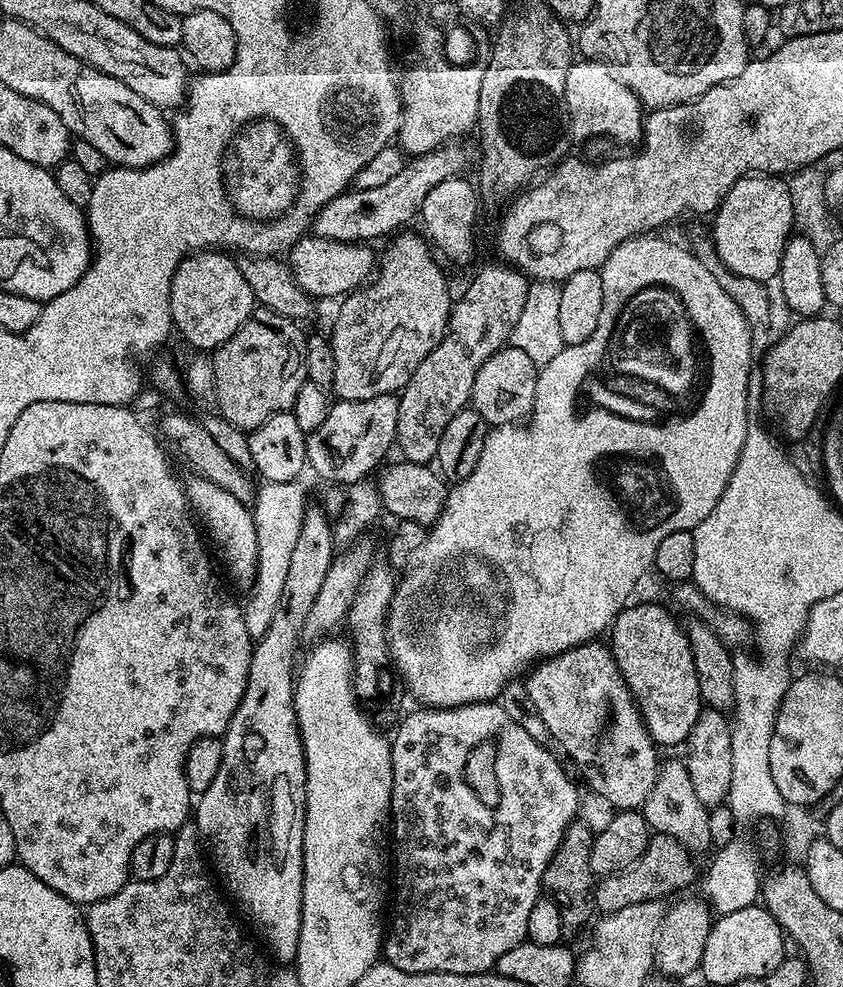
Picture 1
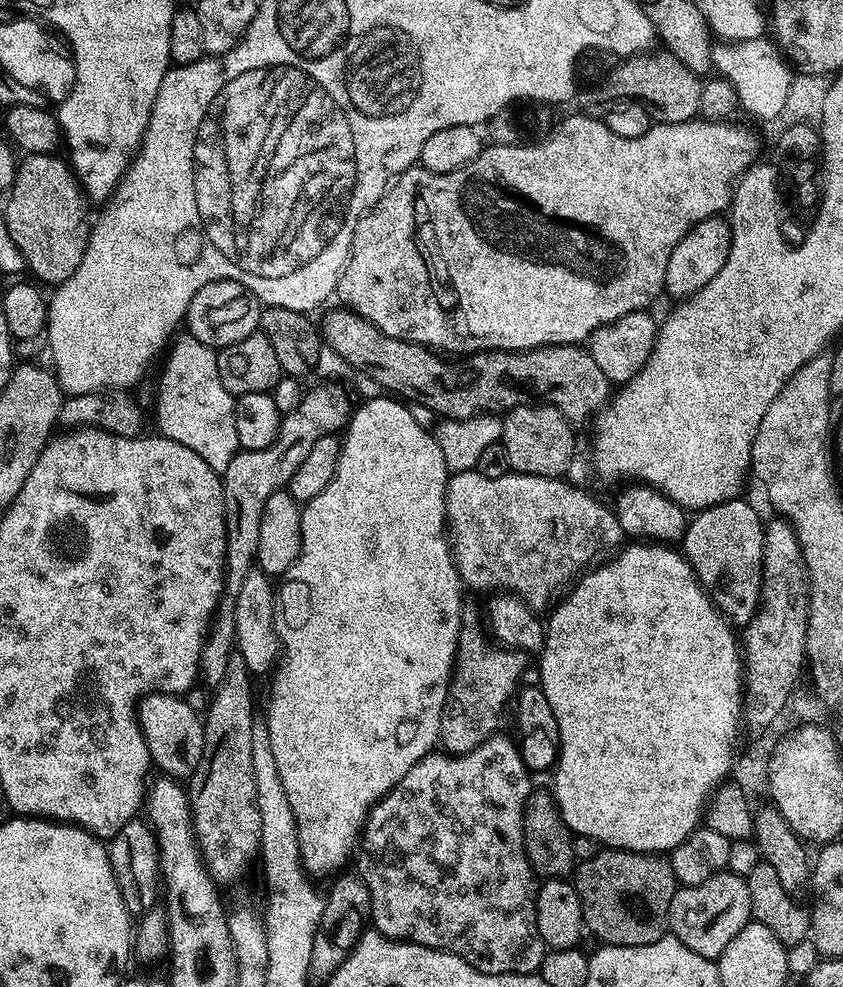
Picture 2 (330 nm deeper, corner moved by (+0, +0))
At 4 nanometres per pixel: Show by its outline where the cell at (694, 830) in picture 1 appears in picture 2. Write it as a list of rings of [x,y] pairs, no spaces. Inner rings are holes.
[[[727,870],[706,878],[706,882],[701,884],[686,884],[677,887],[668,911],[668,927],[671,935],[677,936],[683,944],[690,946],[690,950],[694,950],[694,954],[702,954],[702,958],[707,960],[719,958],[722,950],[730,946],[730,938],[734,938],[734,934],[738,934],[738,930],[745,928],[752,919],[752,903],[747,879],[735,876],[733,872]]]

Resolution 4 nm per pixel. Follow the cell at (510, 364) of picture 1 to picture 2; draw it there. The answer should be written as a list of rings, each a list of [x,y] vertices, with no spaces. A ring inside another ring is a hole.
[[[543,402],[520,404],[510,409],[503,417],[504,435],[502,443],[506,450],[509,469],[521,476],[550,476],[560,478],[565,475],[564,471],[572,464],[576,456],[576,436],[572,433],[573,425],[557,408]]]

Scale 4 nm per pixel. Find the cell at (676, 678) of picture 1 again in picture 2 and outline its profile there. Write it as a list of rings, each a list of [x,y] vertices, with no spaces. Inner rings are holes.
[[[737,498],[699,509],[689,519],[688,529],[684,531],[684,559],[692,567],[701,585],[728,584],[720,593],[715,593],[714,604],[736,626],[749,624],[752,615],[760,607],[765,527],[765,521],[760,521],[759,514],[744,498]]]

